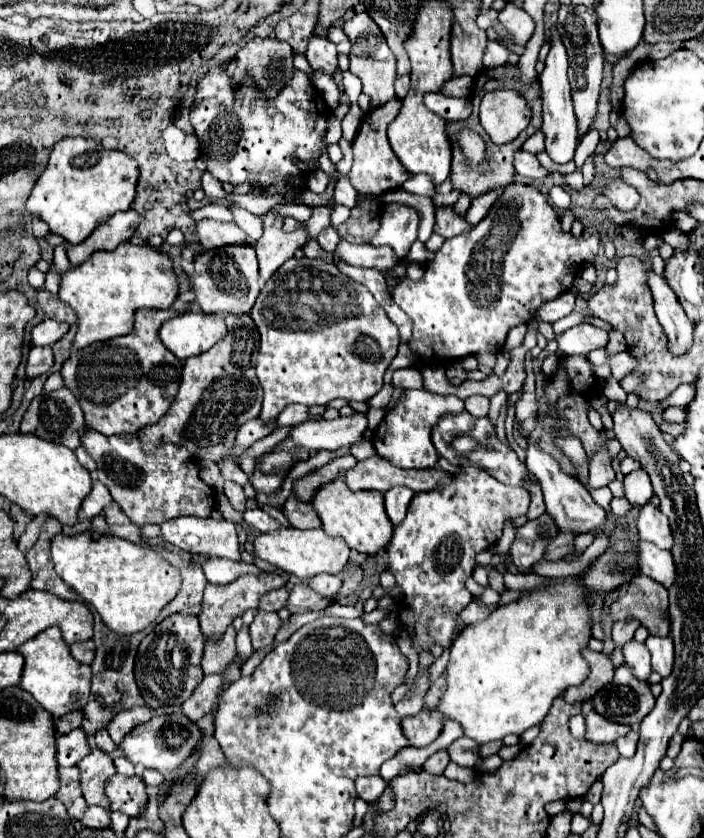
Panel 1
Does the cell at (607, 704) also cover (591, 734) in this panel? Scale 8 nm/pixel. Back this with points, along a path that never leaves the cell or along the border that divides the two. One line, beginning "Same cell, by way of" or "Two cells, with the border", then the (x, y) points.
Two cells, with the border (594, 710), (598, 714), (600, 714), (600, 716), (603, 716), (606, 720), (612, 721), (613, 723), (625, 724), (634, 728)

